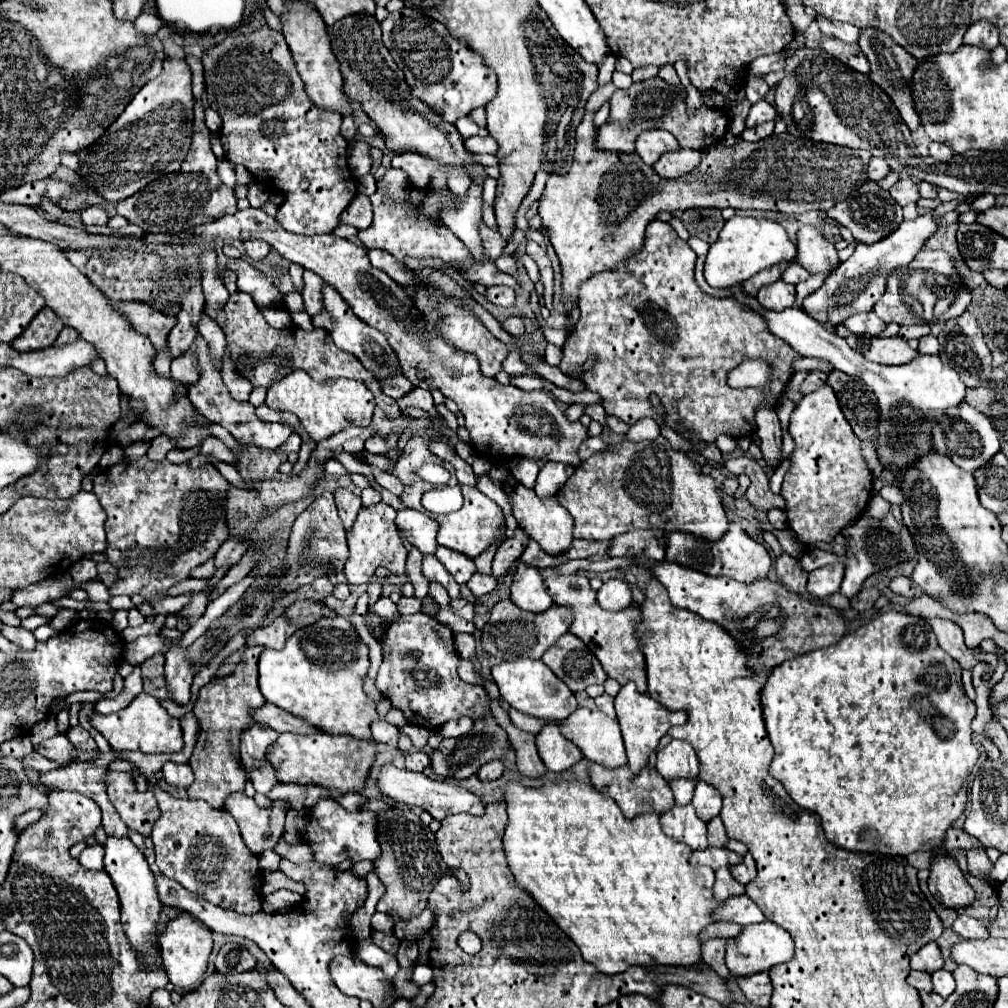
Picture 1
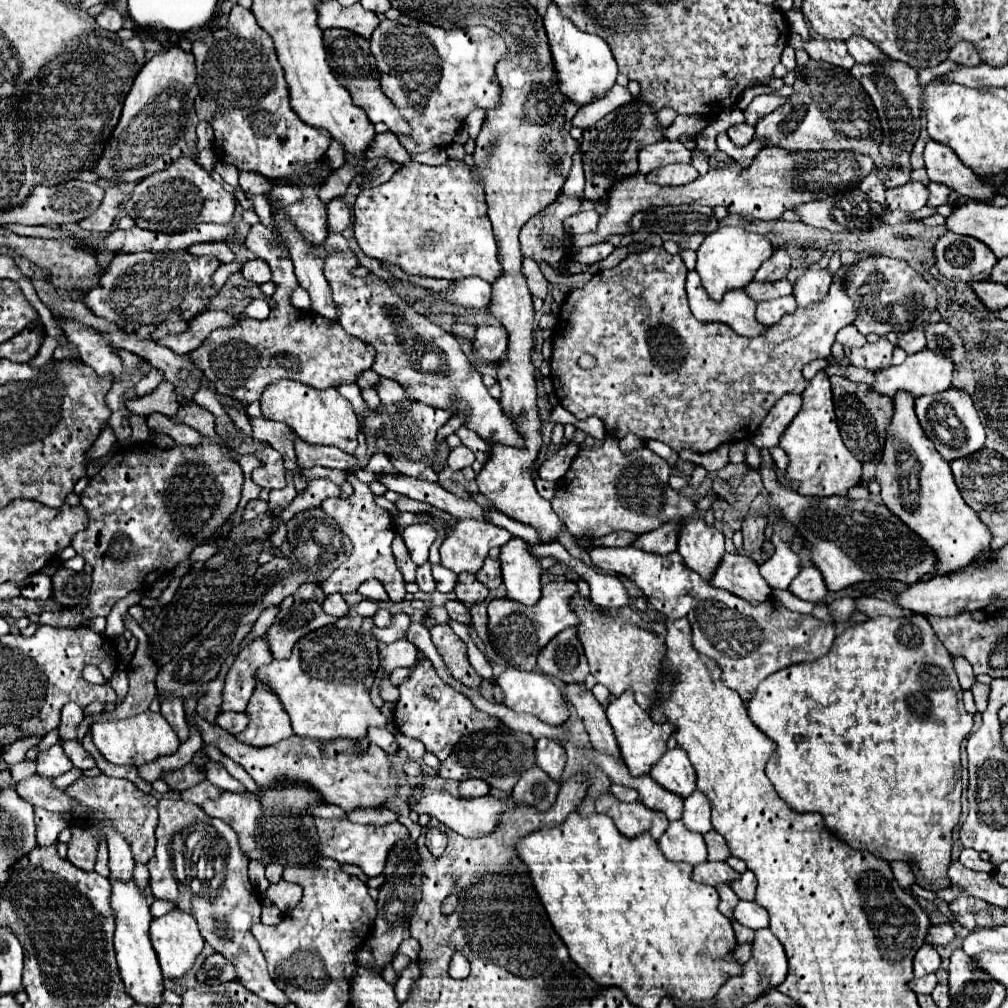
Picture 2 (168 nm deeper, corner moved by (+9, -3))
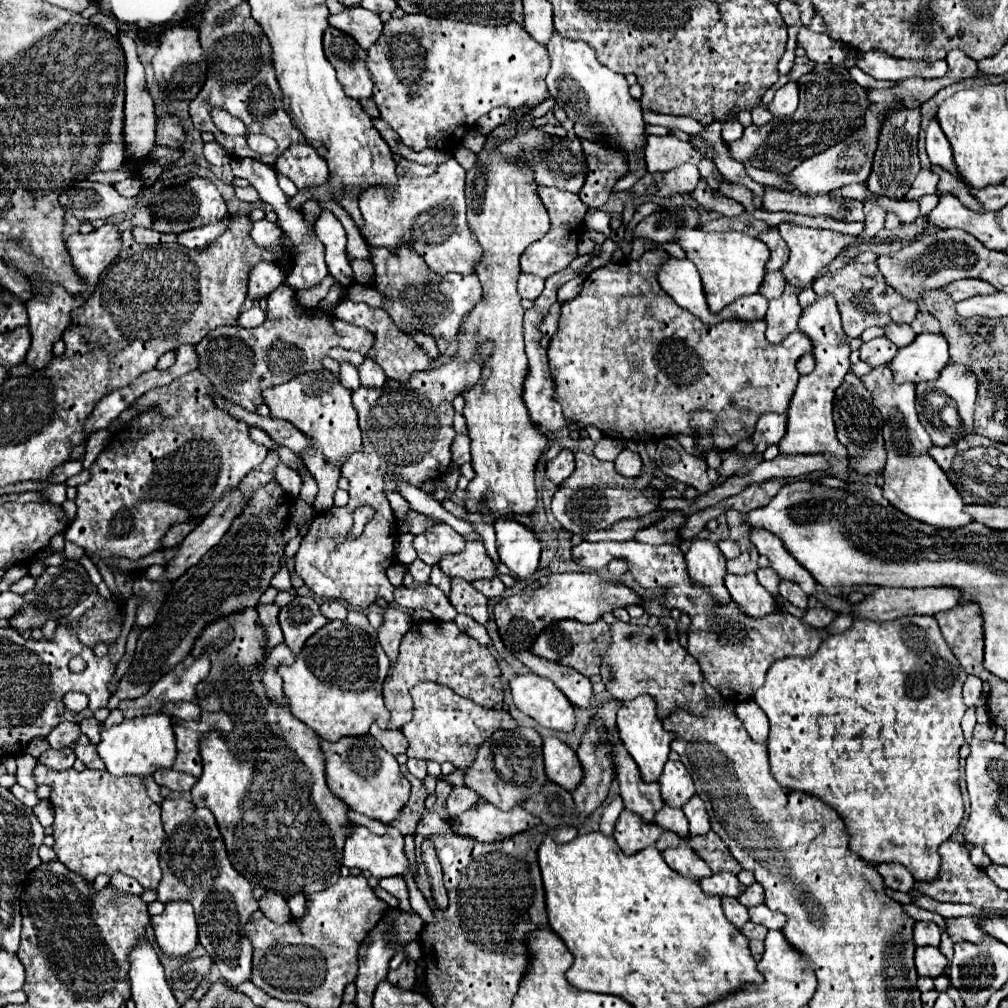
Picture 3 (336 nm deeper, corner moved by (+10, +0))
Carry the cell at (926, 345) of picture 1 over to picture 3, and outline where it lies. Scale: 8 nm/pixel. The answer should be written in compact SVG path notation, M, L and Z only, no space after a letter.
M890 323L890 325L886 325L884 327L884 335L896 345L896 347L906 347L906 345L910 345L914 339L916 339L916 333L912 331L912 327L910 325L896 325L896 323Z

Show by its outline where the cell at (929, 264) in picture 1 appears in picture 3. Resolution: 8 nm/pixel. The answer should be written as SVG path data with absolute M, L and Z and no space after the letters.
M850 263L844 265L842 269L822 275L814 281L814 291L816 295L824 295L826 291L832 291L842 315L842 325L844 325L844 333L850 337L860 337L864 329L878 325L878 327L886 327L890 323L910 323L916 313L918 313L918 301L908 301L906 297L900 297L900 293L896 293L896 289L892 289L880 269L878 263Z

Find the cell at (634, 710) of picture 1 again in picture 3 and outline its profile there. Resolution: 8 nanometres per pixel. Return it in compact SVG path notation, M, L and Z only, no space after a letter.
M640 695L632 701L624 701L618 709L616 725L618 725L618 733L620 733L620 739L626 747L626 751L632 755L632 759L636 761L636 765L640 769L642 779L644 781L656 781L662 773L666 759L668 759L670 743L672 743L674 735L670 731L664 731L662 721L656 717L654 699L648 697L648 695Z

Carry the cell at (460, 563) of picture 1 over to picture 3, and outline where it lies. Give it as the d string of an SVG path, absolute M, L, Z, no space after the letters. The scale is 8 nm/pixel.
M436 585L420 587L398 587L394 591L396 603L408 609L428 609L438 621L454 621L456 609L450 605L448 597Z

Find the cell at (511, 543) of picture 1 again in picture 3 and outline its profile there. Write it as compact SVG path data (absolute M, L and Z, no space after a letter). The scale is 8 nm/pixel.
M494 577L494 581L474 581L472 585L474 585L476 591L480 591L482 595L486 595L488 599L500 597L504 593L504 589L506 589L504 583L498 577Z

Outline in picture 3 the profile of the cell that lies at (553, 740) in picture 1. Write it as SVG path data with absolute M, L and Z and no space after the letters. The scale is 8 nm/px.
M556 737L544 739L542 745L544 755L544 769L550 781L558 783L560 787L572 791L582 779L582 767L576 753Z

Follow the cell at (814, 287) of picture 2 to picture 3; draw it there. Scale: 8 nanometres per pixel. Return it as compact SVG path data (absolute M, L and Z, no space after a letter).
M826 293L824 297L816 297L816 301L802 309L798 329L806 333L814 343L814 359L816 369L808 375L802 375L796 387L796 393L788 407L788 427L786 435L778 443L780 453L786 455L832 455L836 457L836 463L832 469L828 469L830 475L836 475L840 479L848 479L848 457L844 445L836 439L836 427L832 421L832 399L834 391L840 387L844 375L850 371L850 345L846 341L840 313L836 309L836 299L832 293Z

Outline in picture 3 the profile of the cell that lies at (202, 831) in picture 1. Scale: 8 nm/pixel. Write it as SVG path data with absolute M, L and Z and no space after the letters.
M164 799L162 823L166 839L160 849L162 879L156 887L158 901L188 901L196 911L198 937L214 959L222 977L230 985L240 985L252 979L252 943L244 933L252 913L258 911L258 901L252 895L250 881L236 873L224 847L212 811L196 807L186 799Z

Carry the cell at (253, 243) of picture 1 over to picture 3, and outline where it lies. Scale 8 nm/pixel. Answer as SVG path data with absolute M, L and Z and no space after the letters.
M260 261L260 265L254 265L248 279L248 295L252 299L260 299L268 295L272 289L276 289L280 283L284 283L286 275L280 271L280 267L272 261Z

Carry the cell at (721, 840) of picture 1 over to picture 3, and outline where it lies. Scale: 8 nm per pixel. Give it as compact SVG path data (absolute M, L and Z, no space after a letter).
M710 831L706 835L690 837L690 847L710 865L712 873L730 871L730 873L738 875L738 871L742 869L740 863L732 857L728 847L724 845L724 841L714 831Z

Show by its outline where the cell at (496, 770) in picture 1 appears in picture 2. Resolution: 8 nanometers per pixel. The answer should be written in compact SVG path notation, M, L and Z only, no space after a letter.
M469 778L469 780L459 784L459 796L461 798L479 798L479 796L487 796L487 794L489 794L489 786L483 780Z

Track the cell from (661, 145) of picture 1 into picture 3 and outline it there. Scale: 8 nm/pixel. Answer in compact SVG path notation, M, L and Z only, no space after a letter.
M650 135L648 143L646 143L646 167L650 173L654 171L670 171L682 163L692 163L700 169L702 177L708 181L708 185L714 189L714 193L718 191L718 181L714 181L714 175L718 173L716 165L712 161L706 161L700 157L698 151L692 149L690 143L684 143L680 139L676 139L674 135L666 135L666 137L658 137L658 135Z

